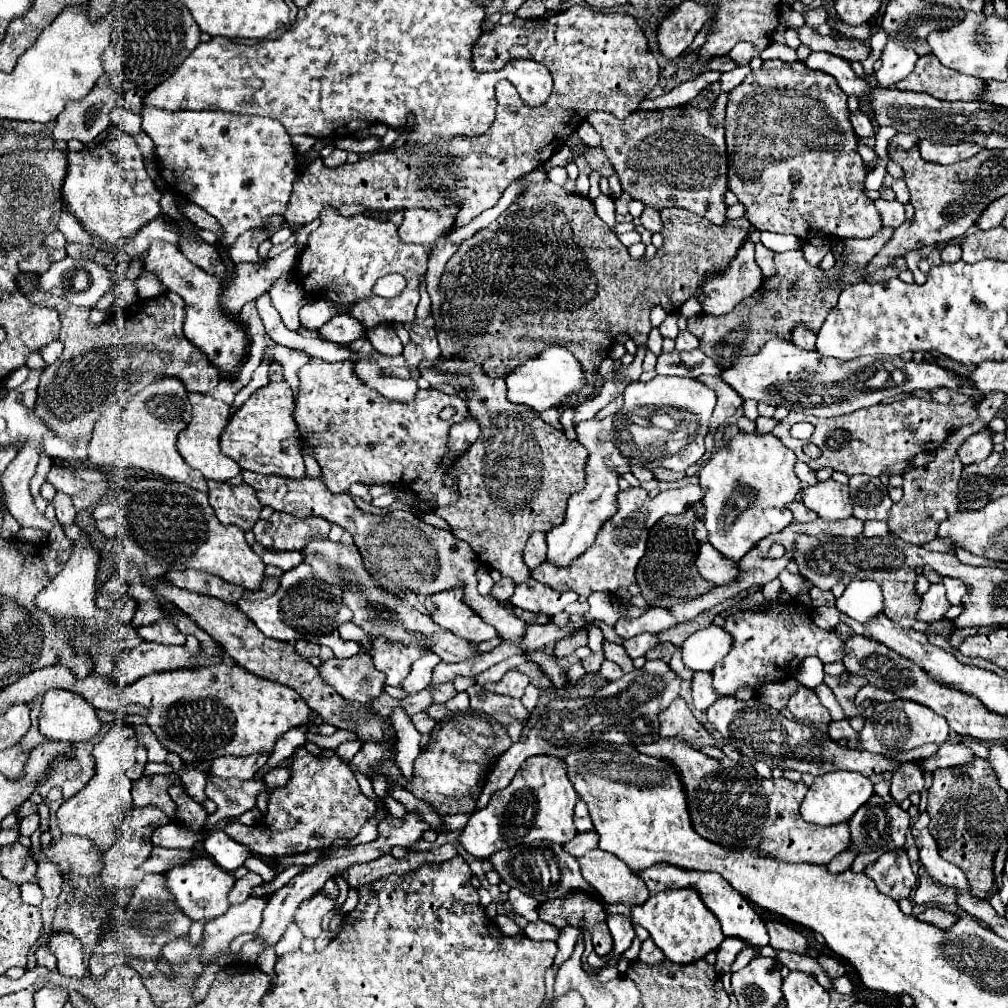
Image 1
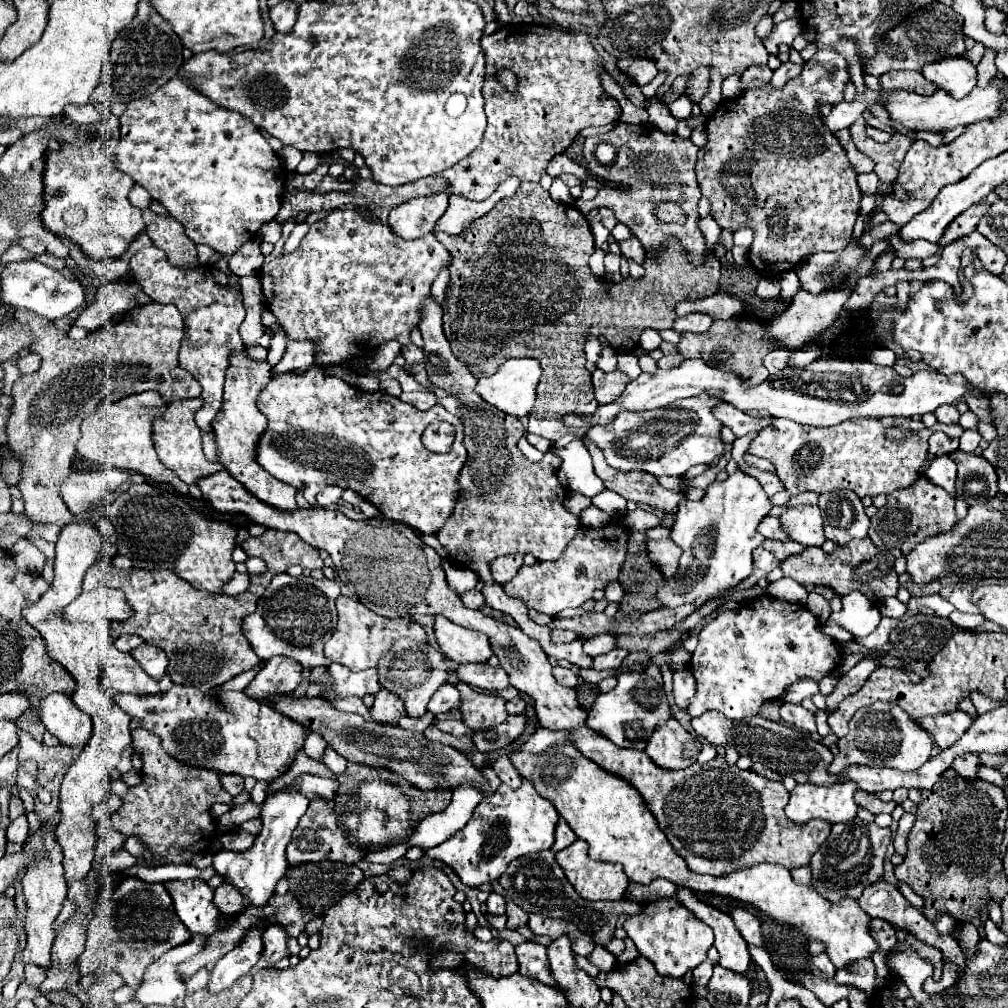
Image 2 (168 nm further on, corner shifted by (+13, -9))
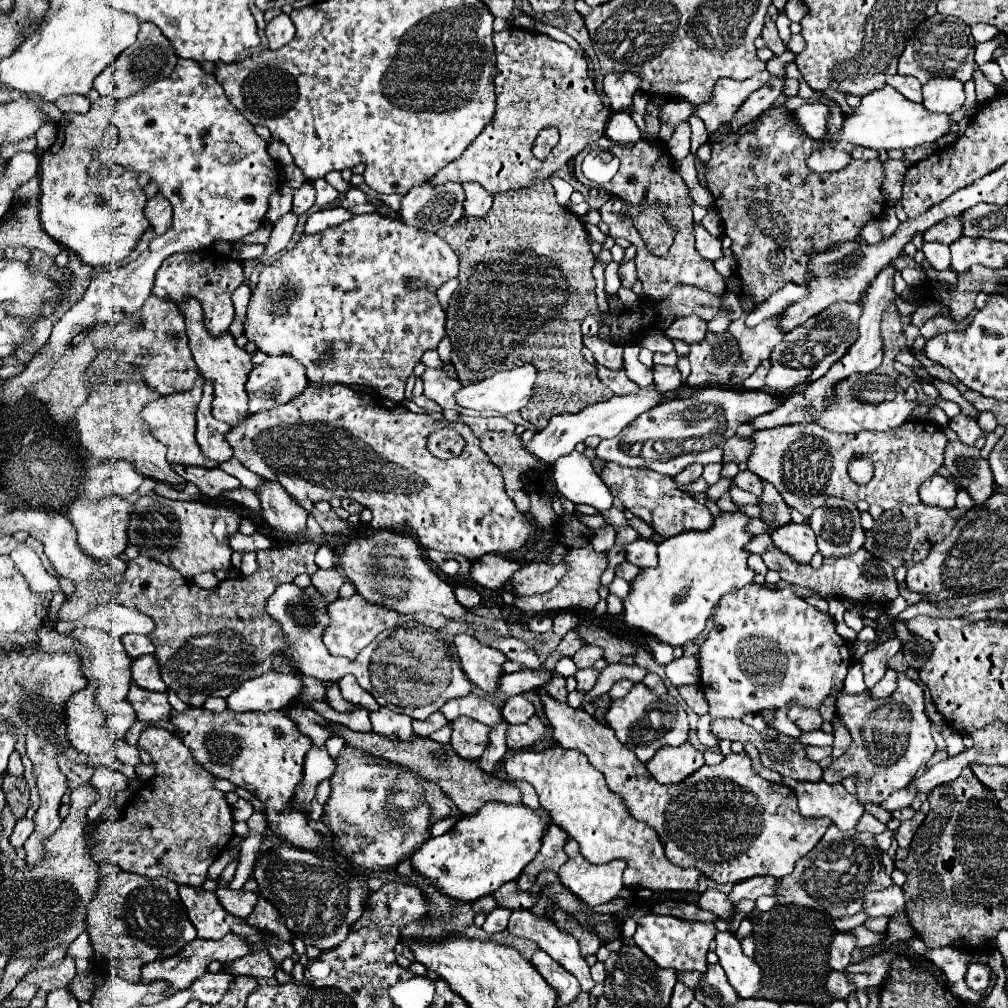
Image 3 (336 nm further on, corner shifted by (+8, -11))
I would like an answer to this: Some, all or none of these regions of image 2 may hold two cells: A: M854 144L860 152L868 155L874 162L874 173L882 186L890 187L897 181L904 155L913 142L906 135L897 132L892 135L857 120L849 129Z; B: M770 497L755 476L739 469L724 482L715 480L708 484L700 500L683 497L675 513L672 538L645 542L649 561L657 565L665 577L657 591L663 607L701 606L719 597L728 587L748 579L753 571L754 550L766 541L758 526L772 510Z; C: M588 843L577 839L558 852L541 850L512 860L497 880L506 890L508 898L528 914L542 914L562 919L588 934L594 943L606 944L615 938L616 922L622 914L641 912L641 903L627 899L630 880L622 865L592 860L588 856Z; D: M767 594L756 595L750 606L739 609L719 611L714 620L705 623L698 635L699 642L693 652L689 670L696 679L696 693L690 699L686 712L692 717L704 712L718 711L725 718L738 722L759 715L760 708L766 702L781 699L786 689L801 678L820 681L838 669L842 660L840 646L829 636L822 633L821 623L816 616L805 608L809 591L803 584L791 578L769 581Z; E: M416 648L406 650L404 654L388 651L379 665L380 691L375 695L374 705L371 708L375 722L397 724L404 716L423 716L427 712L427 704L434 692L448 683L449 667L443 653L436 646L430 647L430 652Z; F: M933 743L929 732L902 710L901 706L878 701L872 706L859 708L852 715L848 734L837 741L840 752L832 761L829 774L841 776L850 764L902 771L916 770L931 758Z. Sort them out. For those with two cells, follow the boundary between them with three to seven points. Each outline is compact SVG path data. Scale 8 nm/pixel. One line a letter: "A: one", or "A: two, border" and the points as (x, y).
A: two, border (865, 126), (863, 131), (879, 143), (888, 141), (892, 135)
B: two, border (670, 539), (680, 547), (681, 552), (676, 565), (675, 577), (665, 579)
C: two, border (556, 852), (555, 861), (565, 878), (584, 898), (612, 901), (626, 899)
D: two, border (766, 594), (787, 601), (799, 602), (803, 605)
E: two, border (381, 687), (387, 687), (403, 699), (407, 714)
F: one

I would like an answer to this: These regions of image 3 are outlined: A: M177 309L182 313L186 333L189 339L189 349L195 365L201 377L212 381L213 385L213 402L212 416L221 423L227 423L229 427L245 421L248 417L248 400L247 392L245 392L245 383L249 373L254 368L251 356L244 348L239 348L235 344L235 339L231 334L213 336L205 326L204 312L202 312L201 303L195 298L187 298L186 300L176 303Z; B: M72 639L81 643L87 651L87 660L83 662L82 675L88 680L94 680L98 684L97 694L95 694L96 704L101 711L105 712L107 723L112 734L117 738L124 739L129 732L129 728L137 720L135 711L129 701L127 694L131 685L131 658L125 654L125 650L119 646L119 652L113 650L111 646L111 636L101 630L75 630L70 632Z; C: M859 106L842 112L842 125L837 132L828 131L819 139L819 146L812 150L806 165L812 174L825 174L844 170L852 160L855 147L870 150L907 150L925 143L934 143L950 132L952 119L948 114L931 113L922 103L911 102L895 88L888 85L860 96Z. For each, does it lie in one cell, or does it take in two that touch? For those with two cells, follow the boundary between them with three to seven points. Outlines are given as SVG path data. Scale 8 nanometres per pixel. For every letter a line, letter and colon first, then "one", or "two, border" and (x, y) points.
A: one
B: one
C: one

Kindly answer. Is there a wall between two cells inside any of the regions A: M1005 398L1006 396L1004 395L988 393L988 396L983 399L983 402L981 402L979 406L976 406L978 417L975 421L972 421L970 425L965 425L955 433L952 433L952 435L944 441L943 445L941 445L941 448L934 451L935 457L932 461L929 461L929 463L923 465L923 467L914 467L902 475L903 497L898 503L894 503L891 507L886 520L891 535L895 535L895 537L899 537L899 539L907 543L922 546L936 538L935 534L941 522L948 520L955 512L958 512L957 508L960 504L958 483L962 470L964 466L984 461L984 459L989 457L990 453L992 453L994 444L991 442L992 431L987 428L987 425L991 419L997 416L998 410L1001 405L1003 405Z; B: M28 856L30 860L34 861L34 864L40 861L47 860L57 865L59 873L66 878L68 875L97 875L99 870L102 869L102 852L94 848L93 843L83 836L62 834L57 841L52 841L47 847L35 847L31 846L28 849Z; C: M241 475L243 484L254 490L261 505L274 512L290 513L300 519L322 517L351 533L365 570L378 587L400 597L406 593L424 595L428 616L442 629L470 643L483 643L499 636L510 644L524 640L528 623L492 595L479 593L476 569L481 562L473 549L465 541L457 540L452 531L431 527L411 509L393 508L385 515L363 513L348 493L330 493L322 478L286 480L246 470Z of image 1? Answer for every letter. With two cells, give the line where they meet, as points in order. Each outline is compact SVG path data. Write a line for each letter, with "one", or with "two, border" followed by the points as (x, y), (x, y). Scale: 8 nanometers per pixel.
A: two, border (986, 428), (971, 434), (956, 449), (956, 457), (964, 465)
B: one
C: two, border (426, 597), (433, 593), (458, 588), (463, 601), (491, 625), (497, 631), (498, 636)

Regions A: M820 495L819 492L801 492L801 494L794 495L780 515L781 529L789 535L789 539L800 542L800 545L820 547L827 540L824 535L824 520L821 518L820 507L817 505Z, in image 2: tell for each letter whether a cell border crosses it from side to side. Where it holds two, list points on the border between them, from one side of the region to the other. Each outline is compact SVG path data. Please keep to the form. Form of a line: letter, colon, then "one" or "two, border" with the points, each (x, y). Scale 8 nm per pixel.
A: two, border (816, 504), (802, 503), (787, 508)

